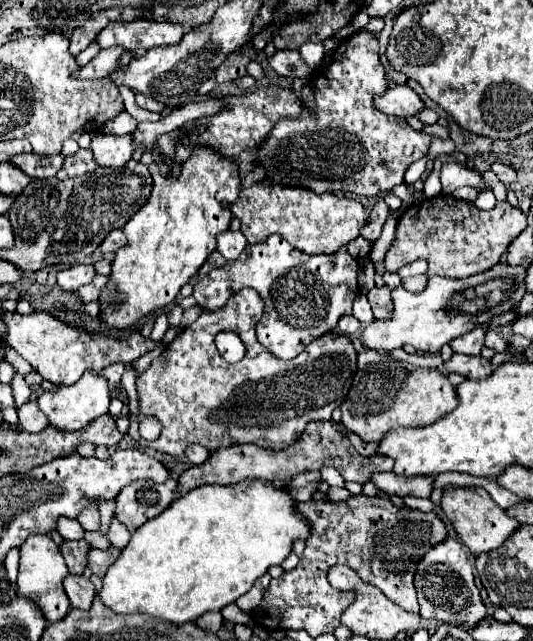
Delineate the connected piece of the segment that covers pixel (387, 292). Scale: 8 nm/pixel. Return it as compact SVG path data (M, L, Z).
M375 287L367 293L367 299L371 303L375 319L389 319L393 311L391 303L391 289L389 287Z

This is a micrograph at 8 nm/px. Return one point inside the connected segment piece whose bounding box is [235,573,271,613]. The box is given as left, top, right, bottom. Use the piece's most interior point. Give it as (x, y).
(251, 600)

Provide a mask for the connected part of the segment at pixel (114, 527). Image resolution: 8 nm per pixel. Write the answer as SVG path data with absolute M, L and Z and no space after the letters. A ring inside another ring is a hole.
M113 515L109 531L107 531L107 537L109 537L109 541L111 541L113 547L123 549L129 543L129 539L131 539L131 531L125 529L125 525L121 525L121 521L117 521L117 517Z

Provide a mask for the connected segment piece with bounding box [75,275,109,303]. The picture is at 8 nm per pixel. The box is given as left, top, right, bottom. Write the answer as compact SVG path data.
M103 275L95 277L89 285L83 285L81 289L75 291L75 299L81 301L81 303L91 303L91 301L95 301L95 299L99 297L101 287L103 287L107 281L109 281L109 277L103 277Z

